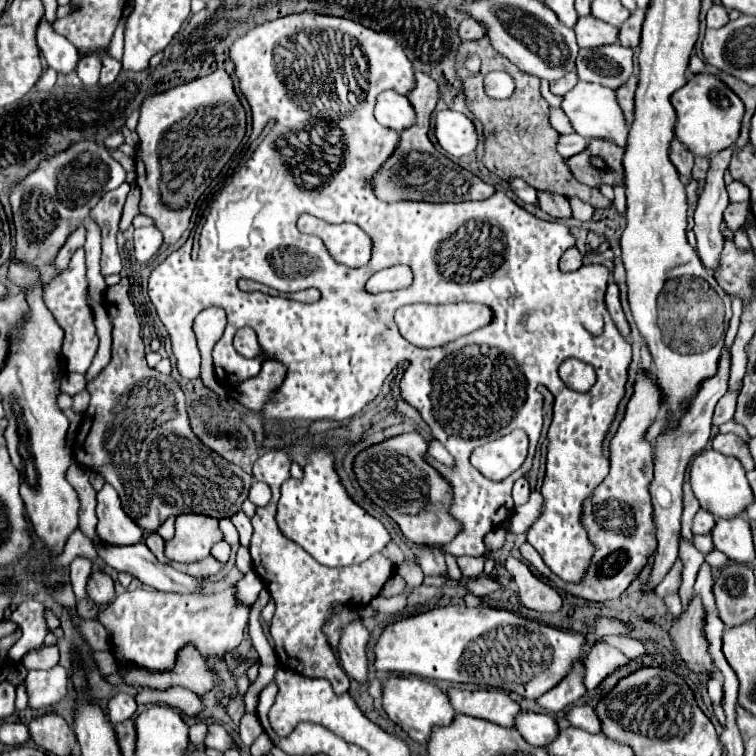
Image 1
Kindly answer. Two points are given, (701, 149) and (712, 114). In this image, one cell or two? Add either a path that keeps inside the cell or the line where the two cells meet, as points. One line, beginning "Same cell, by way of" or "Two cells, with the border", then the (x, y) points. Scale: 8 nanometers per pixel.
Same cell, by way of (697, 125)

